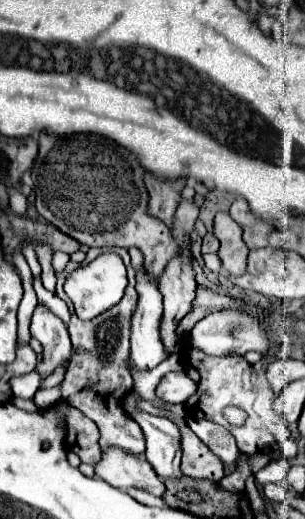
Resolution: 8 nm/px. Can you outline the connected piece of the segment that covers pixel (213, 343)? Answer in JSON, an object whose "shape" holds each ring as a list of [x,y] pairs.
{"shape":[[[225,310],[225,312],[219,312],[219,314],[215,312],[215,314],[205,316],[185,336],[185,342],[193,350],[199,350],[199,352],[211,354],[211,356],[227,356],[227,354],[243,356],[249,350],[257,350],[261,354],[269,352],[269,340],[267,340],[267,334],[265,334],[261,322],[255,320],[253,316],[247,316],[243,312],[235,312],[235,310]]]}

